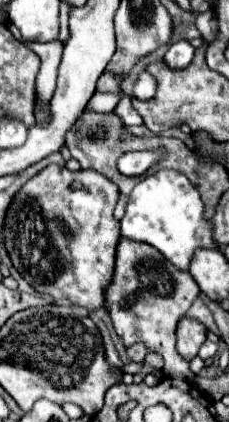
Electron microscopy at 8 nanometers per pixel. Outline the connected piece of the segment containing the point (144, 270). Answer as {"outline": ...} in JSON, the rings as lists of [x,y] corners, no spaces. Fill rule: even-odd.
{"outline":[[[120,239],[116,249],[116,267],[110,285],[106,287],[106,311],[112,319],[116,335],[124,347],[144,343],[150,353],[158,353],[164,359],[164,377],[194,381],[188,361],[176,351],[176,323],[186,315],[200,289],[188,271],[174,267],[160,251],[146,243],[130,243]],[[192,373],[192,377],[190,377]]]}

